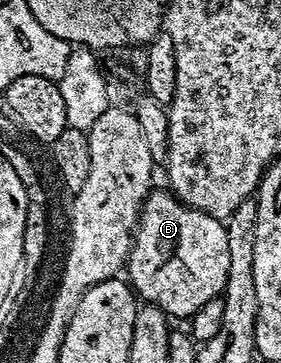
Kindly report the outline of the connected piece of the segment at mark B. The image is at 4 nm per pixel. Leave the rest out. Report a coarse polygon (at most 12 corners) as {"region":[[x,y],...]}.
{"region":[[165,186],[145,197],[131,287],[170,318],[224,293],[227,230]]}

